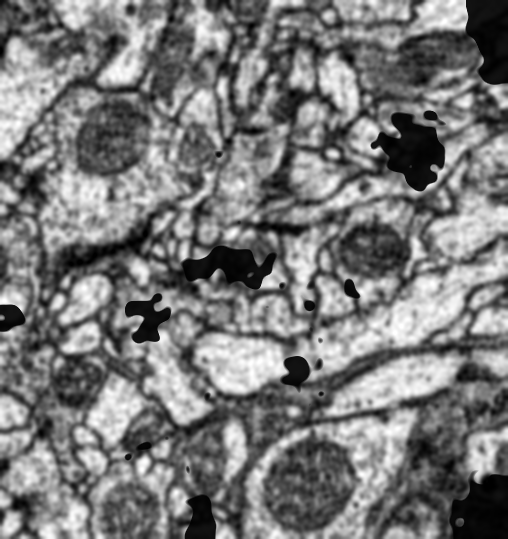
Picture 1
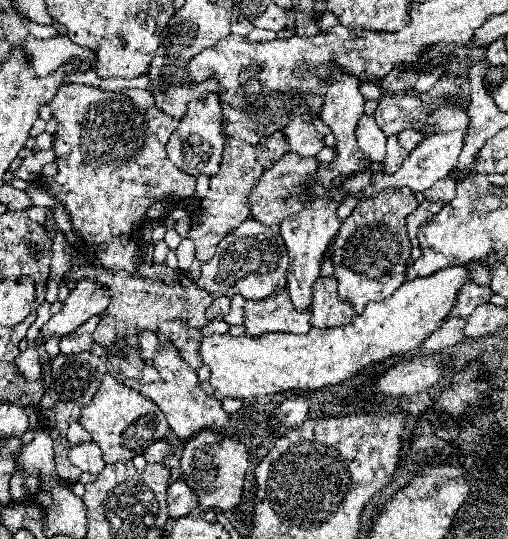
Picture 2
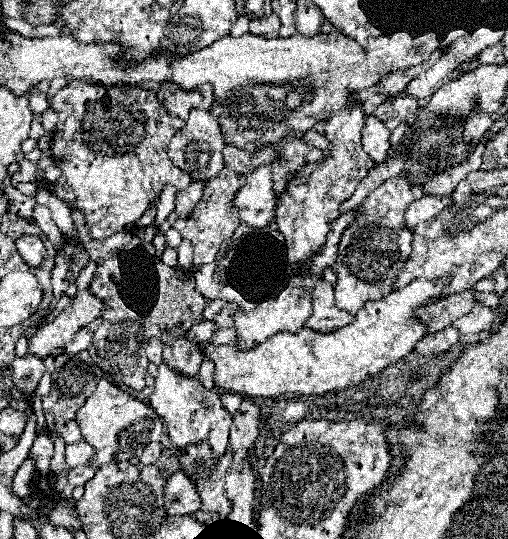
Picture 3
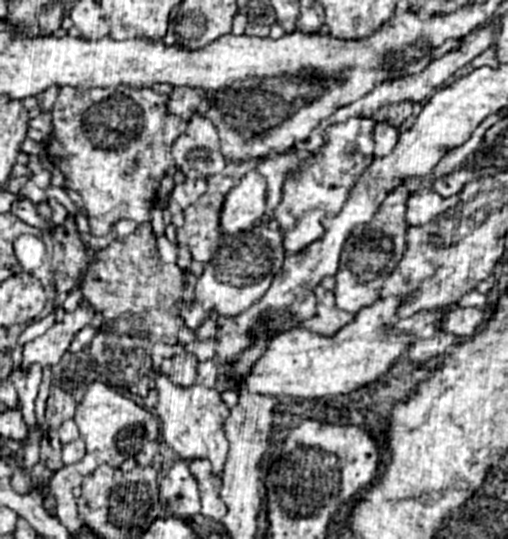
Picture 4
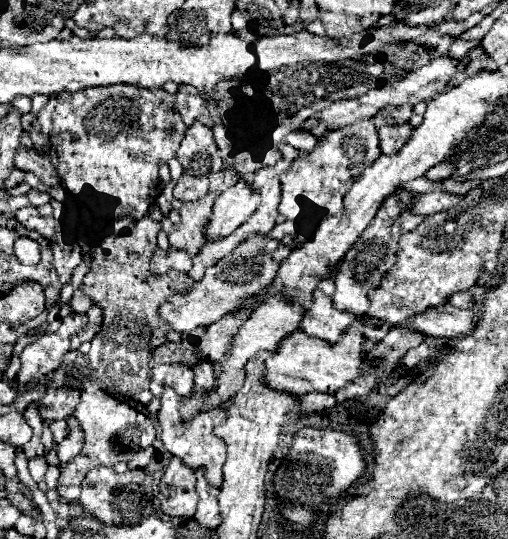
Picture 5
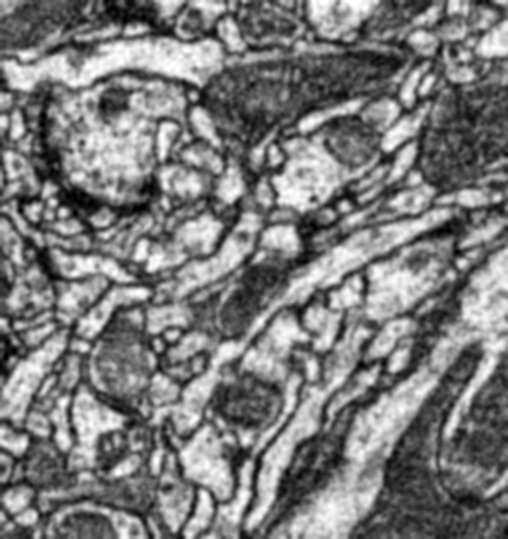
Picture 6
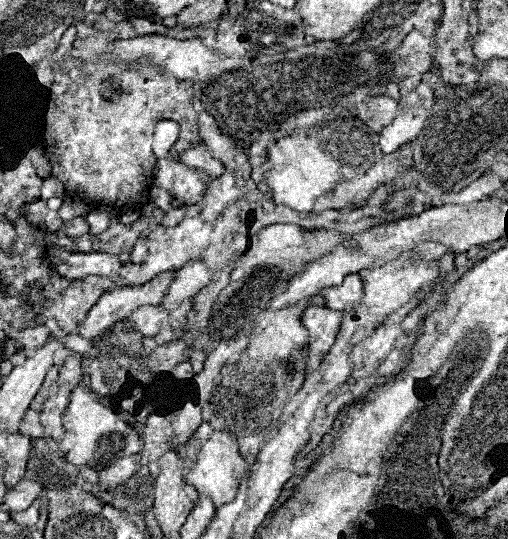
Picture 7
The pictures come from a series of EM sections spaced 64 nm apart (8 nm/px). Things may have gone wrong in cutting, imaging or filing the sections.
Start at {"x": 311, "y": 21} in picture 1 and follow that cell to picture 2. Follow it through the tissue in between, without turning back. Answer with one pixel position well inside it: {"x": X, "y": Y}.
{"x": 274, "y": 19}

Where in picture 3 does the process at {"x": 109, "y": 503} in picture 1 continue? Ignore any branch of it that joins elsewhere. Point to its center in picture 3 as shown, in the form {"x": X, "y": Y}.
{"x": 122, "y": 506}

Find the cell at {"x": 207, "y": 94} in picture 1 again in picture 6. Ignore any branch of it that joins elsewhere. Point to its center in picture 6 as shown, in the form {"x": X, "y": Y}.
{"x": 199, "y": 156}

